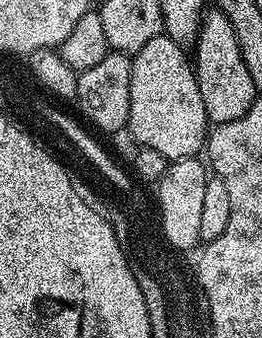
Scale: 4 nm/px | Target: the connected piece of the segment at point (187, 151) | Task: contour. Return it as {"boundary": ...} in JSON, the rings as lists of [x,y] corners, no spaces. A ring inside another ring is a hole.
{"boundary":[[[160,35],[149,39],[149,43],[131,57],[127,129],[142,148],[161,151],[168,162],[199,157],[204,152],[209,132],[205,102],[197,87],[188,50],[172,37]]]}

